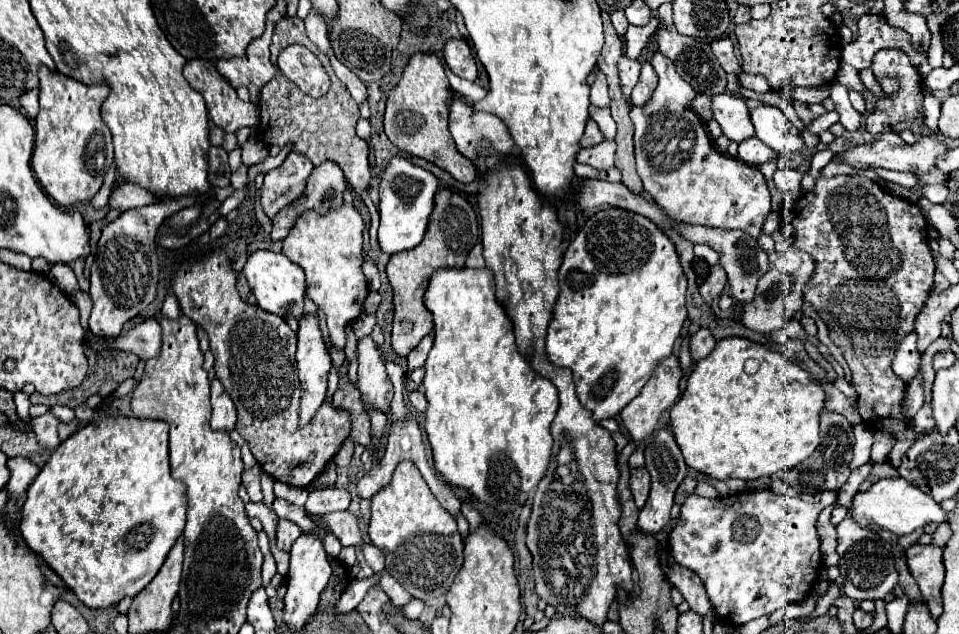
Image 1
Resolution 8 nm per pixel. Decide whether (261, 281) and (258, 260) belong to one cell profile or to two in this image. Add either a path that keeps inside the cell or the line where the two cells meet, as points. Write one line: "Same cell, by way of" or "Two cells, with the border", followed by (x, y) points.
Same cell, by way of (259, 271)

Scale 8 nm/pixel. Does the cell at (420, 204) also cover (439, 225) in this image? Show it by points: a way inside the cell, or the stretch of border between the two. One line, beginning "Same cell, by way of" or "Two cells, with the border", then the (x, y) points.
Two cells, with the border (391, 255), (414, 249), (421, 243), (430, 221), (435, 195), (442, 186)

